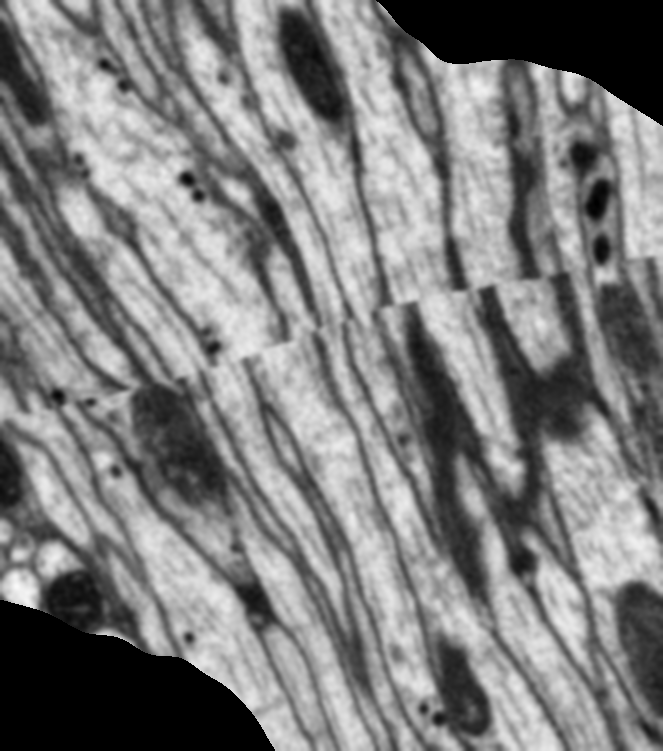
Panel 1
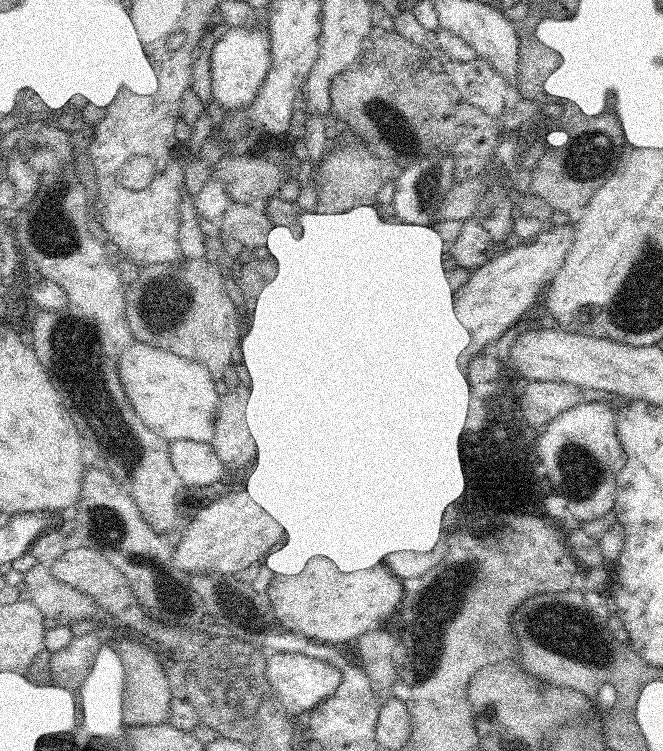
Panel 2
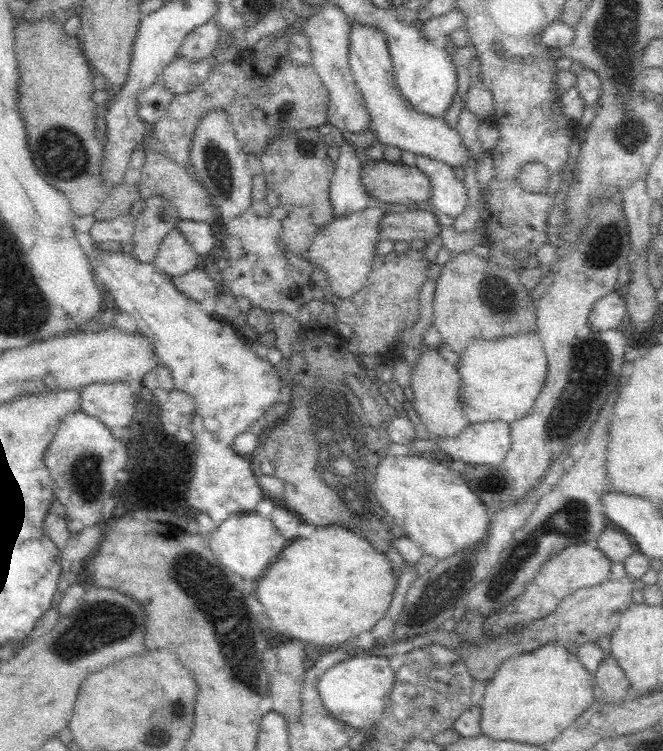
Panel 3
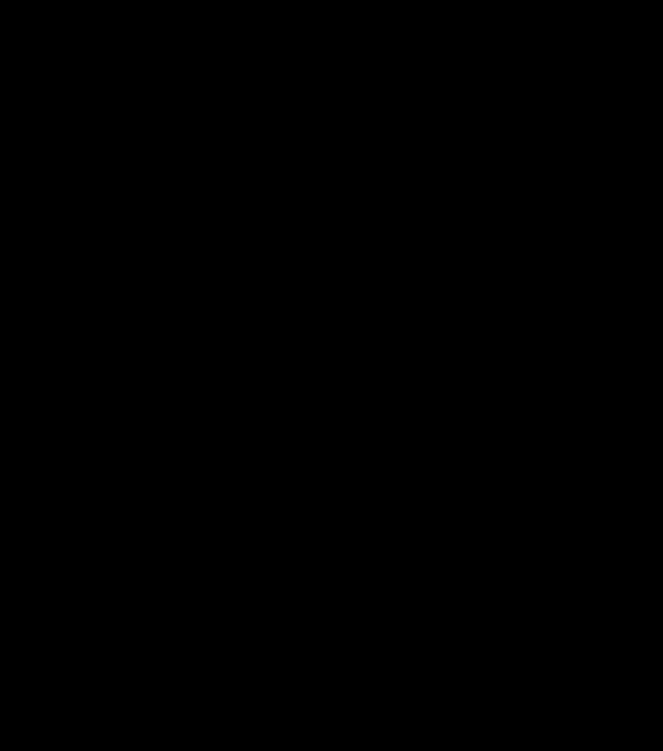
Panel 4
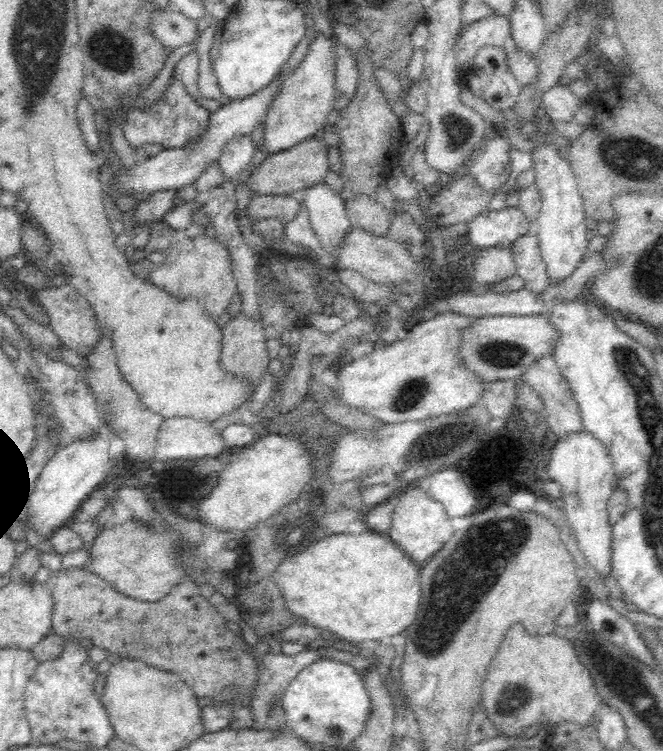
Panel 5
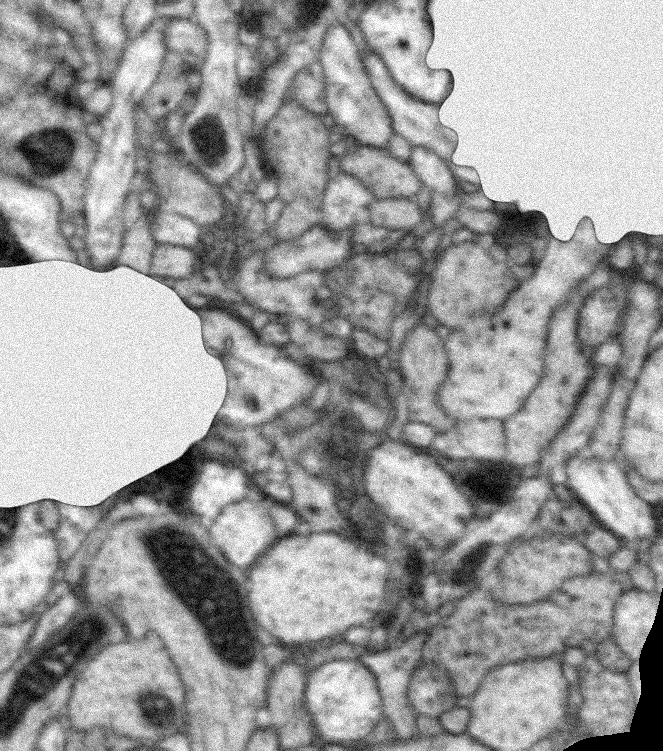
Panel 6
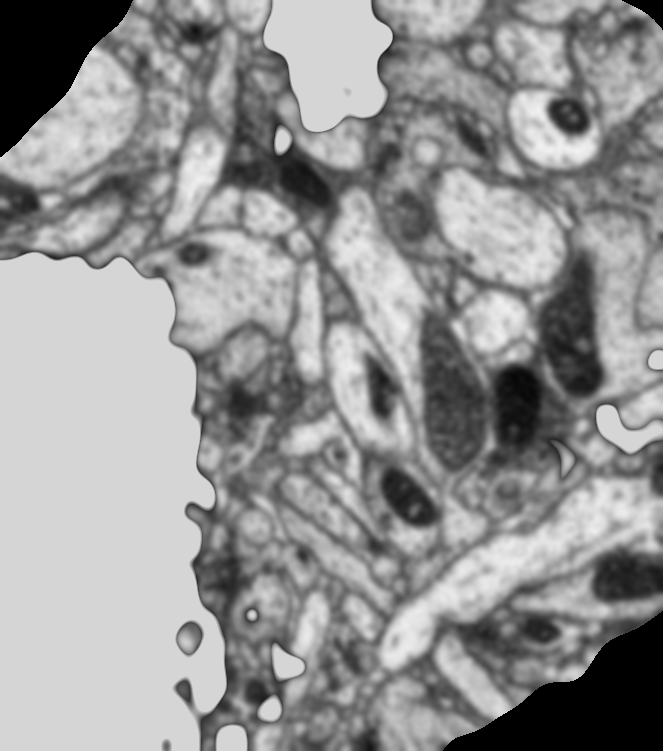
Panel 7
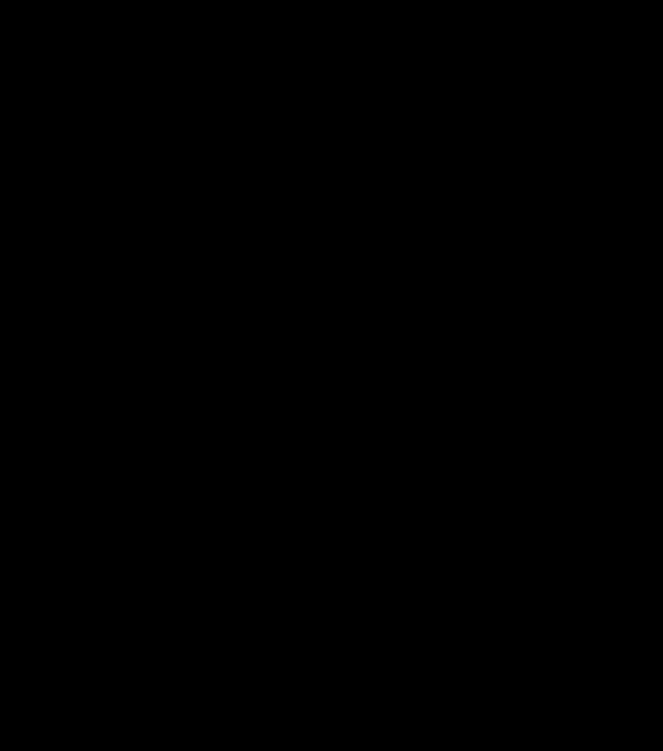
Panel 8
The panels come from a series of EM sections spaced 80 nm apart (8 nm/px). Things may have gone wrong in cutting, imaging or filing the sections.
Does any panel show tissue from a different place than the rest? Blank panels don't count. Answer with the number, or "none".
1

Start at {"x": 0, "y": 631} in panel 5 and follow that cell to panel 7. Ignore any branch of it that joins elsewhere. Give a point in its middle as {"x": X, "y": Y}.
{"x": 254, "y": 0}

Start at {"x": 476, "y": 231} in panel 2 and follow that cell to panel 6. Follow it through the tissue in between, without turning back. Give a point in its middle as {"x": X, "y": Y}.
{"x": 173, "y": 262}

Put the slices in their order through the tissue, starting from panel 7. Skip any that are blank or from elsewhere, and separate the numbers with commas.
7, 5, 6, 3, 2

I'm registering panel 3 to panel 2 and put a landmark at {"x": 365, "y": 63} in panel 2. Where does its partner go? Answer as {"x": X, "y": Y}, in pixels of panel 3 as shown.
{"x": 299, "y": 67}

